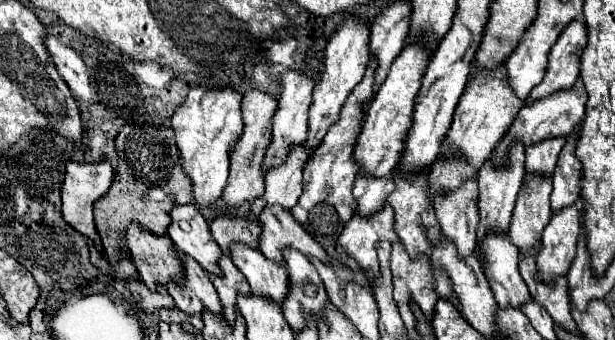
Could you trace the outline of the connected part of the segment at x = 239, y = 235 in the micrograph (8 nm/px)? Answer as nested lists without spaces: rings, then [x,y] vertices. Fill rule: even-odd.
[[[218,215],[210,221],[210,229],[218,245],[222,247],[224,255],[228,253],[228,245],[232,241],[242,241],[246,245],[258,247],[258,237],[260,237],[260,225],[256,221],[244,219],[244,217],[232,217],[232,215]]]

